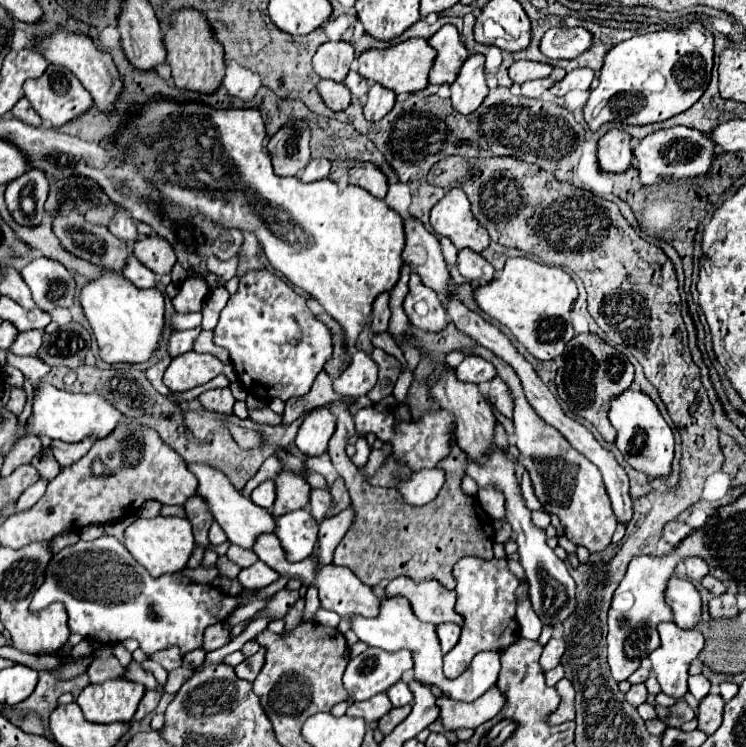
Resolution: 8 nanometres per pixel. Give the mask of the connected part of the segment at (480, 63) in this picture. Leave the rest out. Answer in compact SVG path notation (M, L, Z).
M484 54L468 56L450 90L452 106L460 114L472 114L482 104L488 94L488 86L484 80Z

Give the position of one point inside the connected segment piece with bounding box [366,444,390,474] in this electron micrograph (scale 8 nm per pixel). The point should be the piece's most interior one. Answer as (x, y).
(377, 457)

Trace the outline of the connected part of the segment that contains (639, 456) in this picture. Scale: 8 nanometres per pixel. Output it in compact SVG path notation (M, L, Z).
M630 386L622 394L610 400L610 422L616 428L616 446L624 454L624 460L644 472L648 478L658 478L670 474L670 464L674 458L674 436L666 420L662 418L654 400L636 386Z

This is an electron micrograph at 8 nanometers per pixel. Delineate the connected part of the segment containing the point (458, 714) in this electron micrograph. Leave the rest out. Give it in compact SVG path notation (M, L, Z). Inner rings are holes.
M492 686L484 696L480 696L474 702L462 702L462 700L452 700L450 696L438 696L438 706L440 706L440 718L448 730L458 730L458 728L478 728L486 720L494 718L500 708L504 708L504 694L500 692L498 686Z

